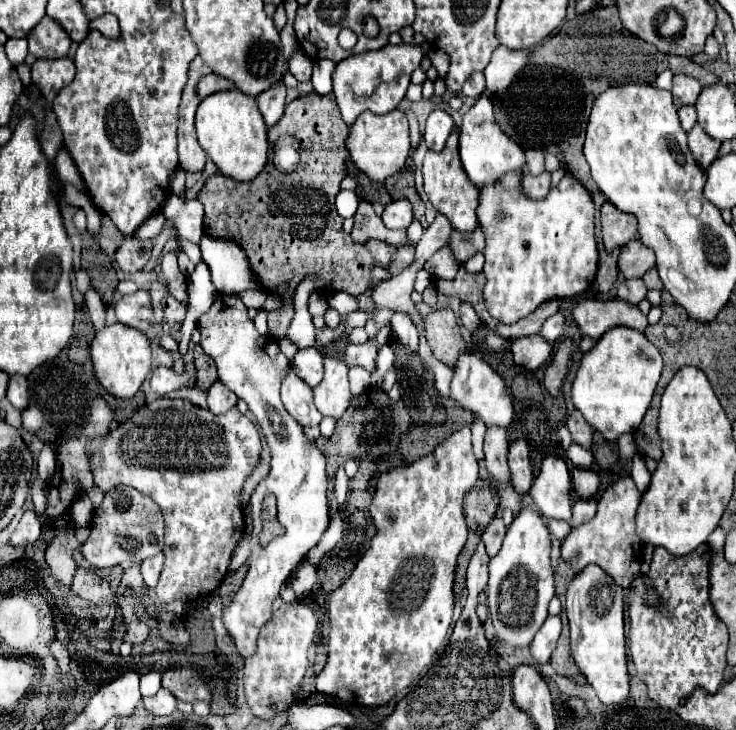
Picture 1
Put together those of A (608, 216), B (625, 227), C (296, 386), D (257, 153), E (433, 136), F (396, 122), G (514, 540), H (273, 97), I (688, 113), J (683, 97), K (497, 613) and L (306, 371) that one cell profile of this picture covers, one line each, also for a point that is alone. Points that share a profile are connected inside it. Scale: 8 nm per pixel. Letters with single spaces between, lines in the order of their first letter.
A B
C
D
E
F
G K
H
I
J
L

